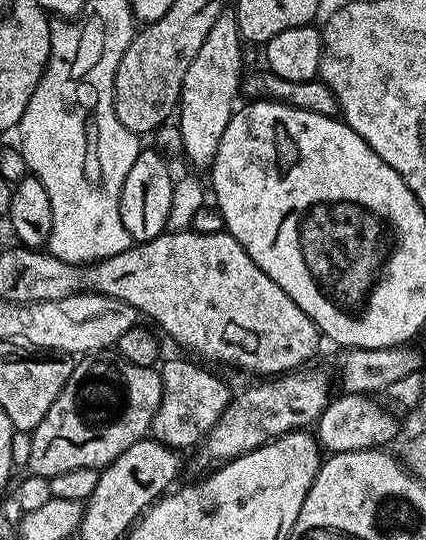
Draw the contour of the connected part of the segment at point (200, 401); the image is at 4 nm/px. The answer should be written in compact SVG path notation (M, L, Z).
M166 358L159 370L163 381L163 397L159 409L153 418L152 438L158 439L168 447L196 448L209 430L219 421L220 415L227 409L231 400L231 392L225 383L220 383L209 371L196 367L189 359Z

